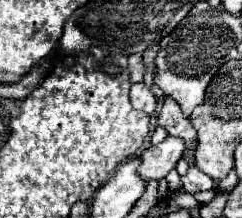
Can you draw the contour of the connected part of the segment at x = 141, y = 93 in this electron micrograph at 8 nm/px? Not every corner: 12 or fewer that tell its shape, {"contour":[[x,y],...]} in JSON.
{"contour":[[144,83],[132,85],[134,109],[154,113],[158,101]]}

